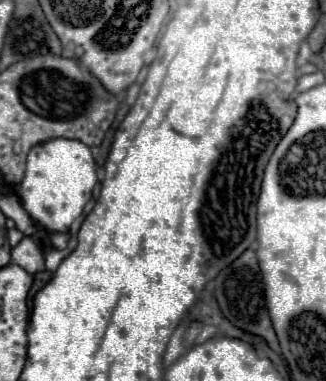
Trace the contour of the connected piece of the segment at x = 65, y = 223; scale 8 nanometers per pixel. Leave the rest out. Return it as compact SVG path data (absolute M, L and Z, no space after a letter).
M52 139L28 153L24 183L16 187L16 195L42 229L48 233L68 233L70 225L84 213L96 181L96 161L84 143L76 139Z

